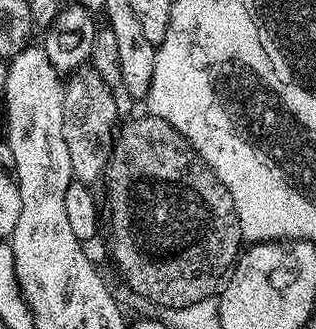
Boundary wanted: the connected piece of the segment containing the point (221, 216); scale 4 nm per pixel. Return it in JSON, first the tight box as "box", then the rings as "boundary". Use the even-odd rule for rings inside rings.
{"box":[106,114,242,310],"boundary":[[[151,114],[143,115],[140,117],[137,115],[135,118],[129,119],[125,123],[129,124],[125,128],[123,125],[119,129],[112,146],[112,155],[106,173],[108,212],[112,215],[109,220],[107,217],[106,228],[108,224],[109,230],[112,231],[112,252],[116,255],[117,262],[120,263],[120,272],[124,275],[125,282],[142,299],[149,300],[150,303],[157,304],[158,307],[165,308],[165,310],[194,306],[194,302],[202,302],[217,295],[222,281],[229,275],[232,265],[236,263],[236,257],[242,251],[242,233],[238,222],[238,214],[234,210],[234,198],[230,198],[230,190],[226,190],[226,186],[222,186],[218,174],[214,174],[210,165],[198,155],[192,143],[182,134],[178,134],[178,130],[174,130],[174,126],[170,126],[170,122]]]}

